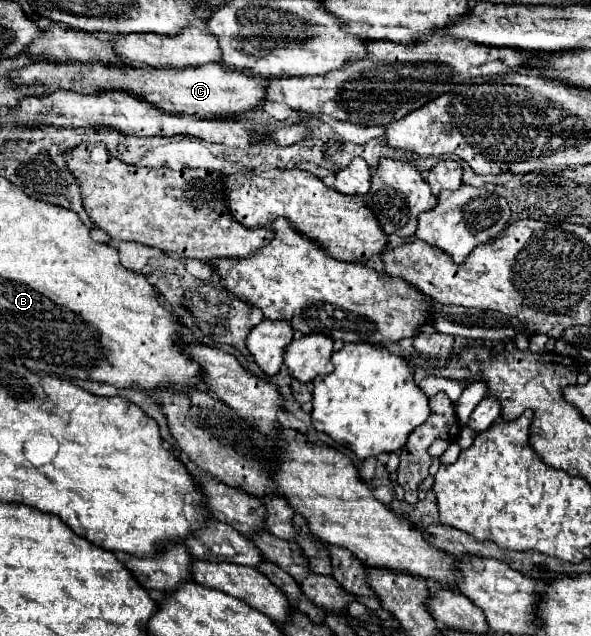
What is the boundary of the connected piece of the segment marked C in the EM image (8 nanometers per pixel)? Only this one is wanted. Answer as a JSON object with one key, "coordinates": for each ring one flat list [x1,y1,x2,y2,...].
{"coordinates":[[35,62,23,70,23,84,31,86,45,86,47,90,67,88,77,92,95,92,95,90,127,90,137,94,155,106,179,112,179,114,193,114,201,118,227,118,237,116,239,112,257,110,259,104,265,102,261,98,261,82,269,82,269,78,261,78,255,74,241,74,237,70,223,70,221,64,205,64,199,68,185,68,185,70,169,70,169,68,111,68,99,62,91,66,81,64,49,64,49,62]]}

